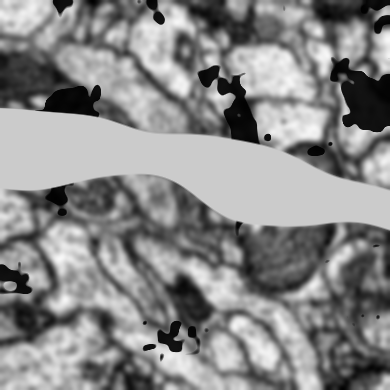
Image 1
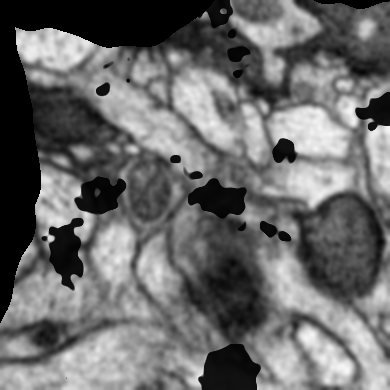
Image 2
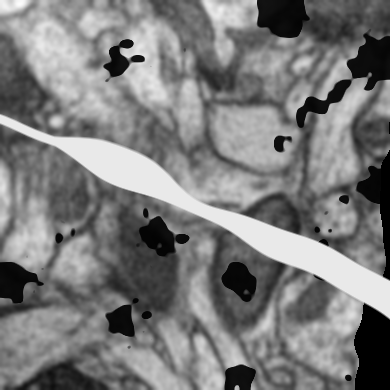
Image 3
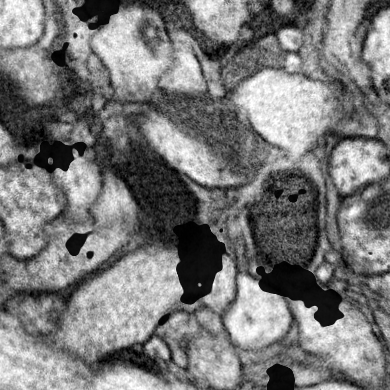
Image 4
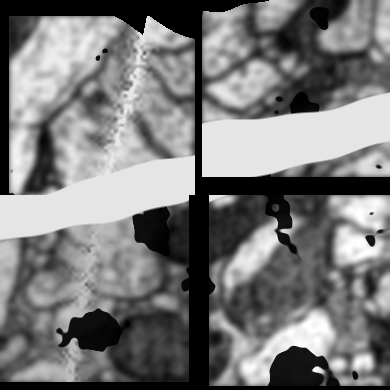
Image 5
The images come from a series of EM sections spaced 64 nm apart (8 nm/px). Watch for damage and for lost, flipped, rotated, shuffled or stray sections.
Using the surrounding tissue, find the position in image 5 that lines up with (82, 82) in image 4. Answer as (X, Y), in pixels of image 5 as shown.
(330, 93)

